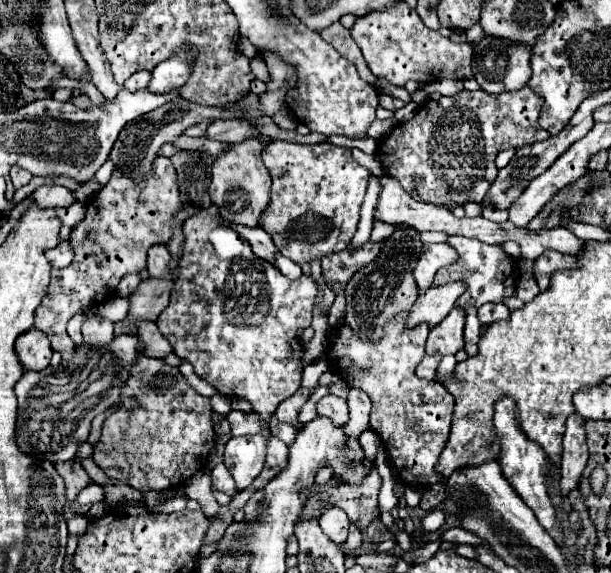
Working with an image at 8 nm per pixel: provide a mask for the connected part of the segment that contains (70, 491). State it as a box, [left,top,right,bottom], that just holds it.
[56,459,92,521]

